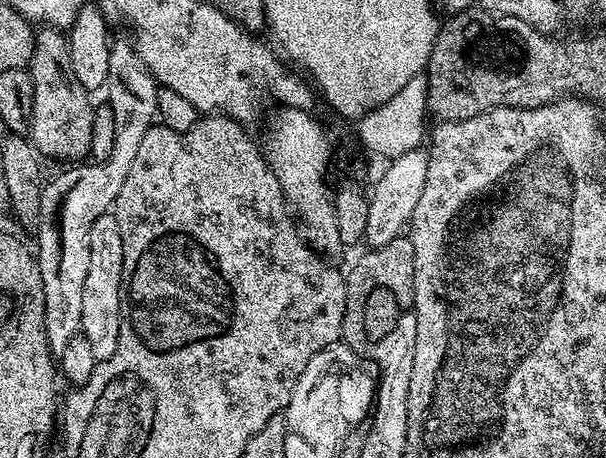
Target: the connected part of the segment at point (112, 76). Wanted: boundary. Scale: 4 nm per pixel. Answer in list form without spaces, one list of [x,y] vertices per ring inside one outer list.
[[[115,39],[111,43],[104,89],[105,99],[115,115],[115,130],[120,134],[120,142],[107,161],[82,162],[67,167],[70,168],[67,172],[60,173],[42,189],[36,221],[36,259],[44,286],[44,330],[54,354],[62,352],[72,337],[79,335],[82,326],[80,305],[84,300],[84,278],[88,278],[90,230],[96,218],[113,209],[114,199],[120,194],[120,186],[124,186],[124,178],[128,178],[128,170],[132,170],[132,161],[140,150],[140,141],[154,127],[158,116],[159,85],[139,58],[135,45],[127,40]]]

